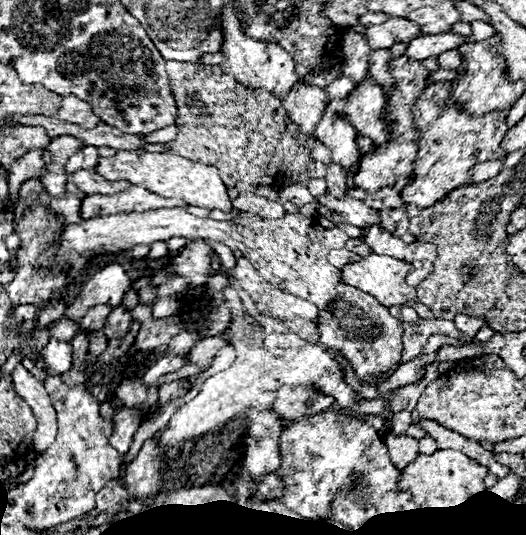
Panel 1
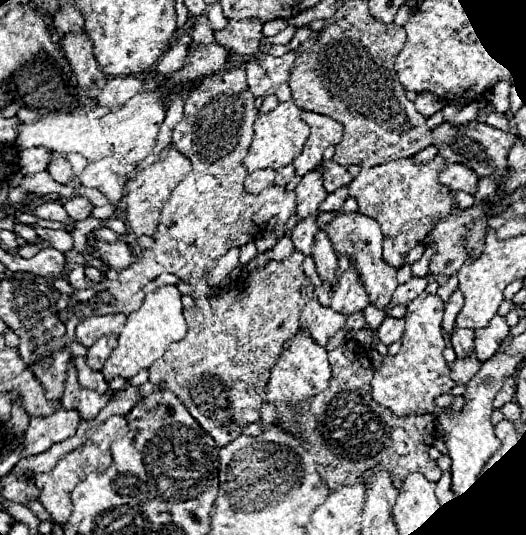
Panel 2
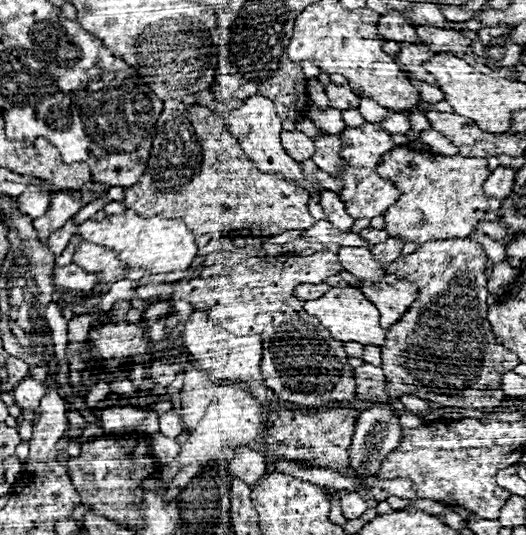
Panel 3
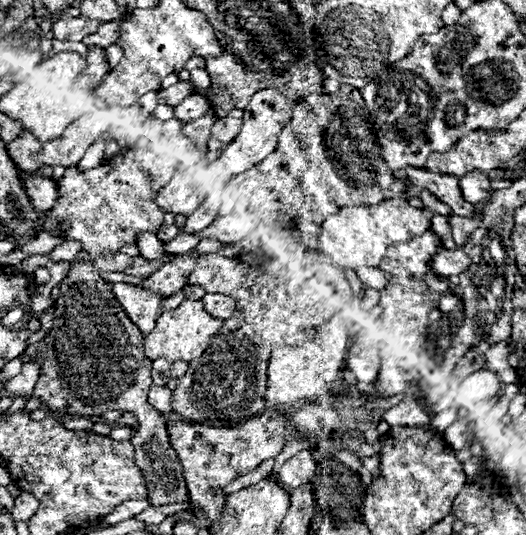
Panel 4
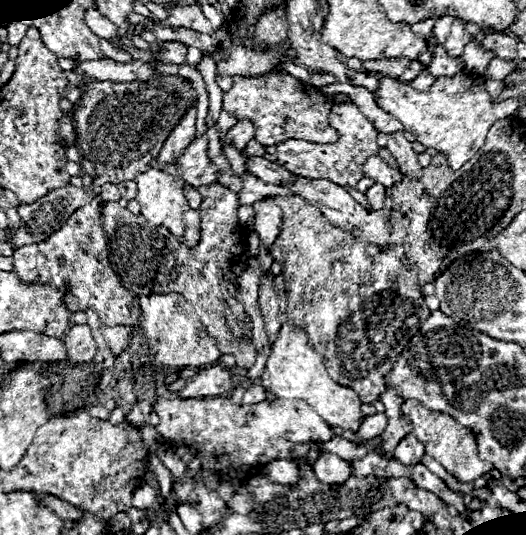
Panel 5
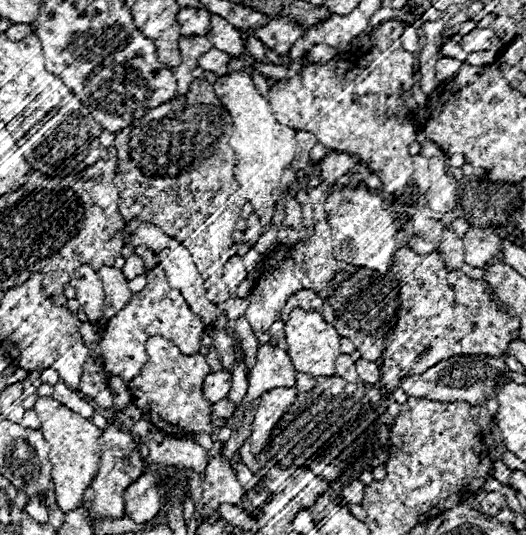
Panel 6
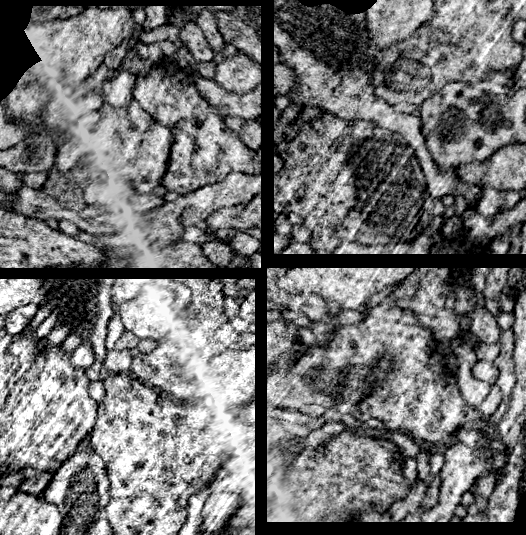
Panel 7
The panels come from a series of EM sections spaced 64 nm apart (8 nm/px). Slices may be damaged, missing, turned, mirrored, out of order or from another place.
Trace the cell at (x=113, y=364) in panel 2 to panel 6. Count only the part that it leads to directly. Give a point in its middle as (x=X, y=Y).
(x=266, y=148)

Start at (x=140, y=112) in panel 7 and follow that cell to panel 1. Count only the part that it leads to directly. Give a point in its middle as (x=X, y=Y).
(x=449, y=153)

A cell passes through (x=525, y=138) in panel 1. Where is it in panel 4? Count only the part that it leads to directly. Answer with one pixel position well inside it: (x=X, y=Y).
(x=41, y=191)

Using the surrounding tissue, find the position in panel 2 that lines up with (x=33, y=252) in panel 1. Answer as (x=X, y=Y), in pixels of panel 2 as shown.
(x=28, y=324)

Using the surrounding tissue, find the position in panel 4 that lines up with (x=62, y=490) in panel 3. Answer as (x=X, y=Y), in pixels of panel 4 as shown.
(x=469, y=499)

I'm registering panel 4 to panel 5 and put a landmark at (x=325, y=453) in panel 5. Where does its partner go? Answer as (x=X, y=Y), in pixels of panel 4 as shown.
(x=440, y=260)

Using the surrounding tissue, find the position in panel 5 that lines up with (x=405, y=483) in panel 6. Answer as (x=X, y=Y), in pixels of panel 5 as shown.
(x=38, y=108)

